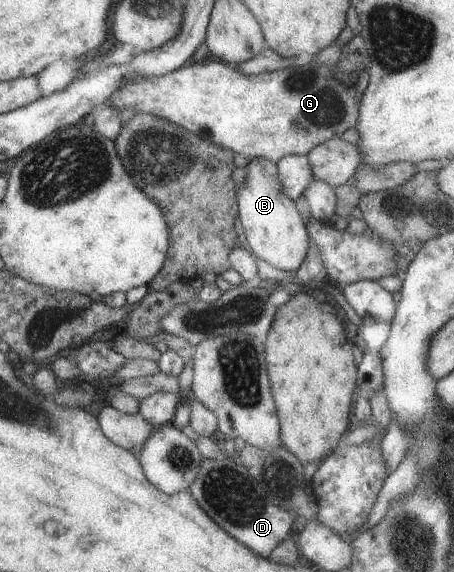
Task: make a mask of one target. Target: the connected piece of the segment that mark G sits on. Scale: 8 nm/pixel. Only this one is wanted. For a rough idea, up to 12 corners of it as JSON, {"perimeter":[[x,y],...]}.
{"perimeter":[[221,60],[103,103],[248,158],[354,127],[367,68],[244,74]]}

